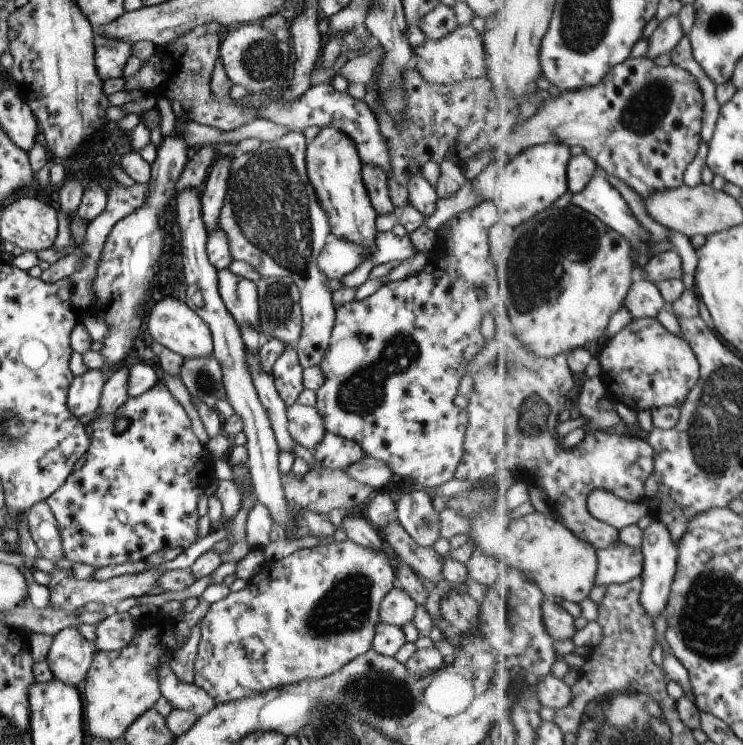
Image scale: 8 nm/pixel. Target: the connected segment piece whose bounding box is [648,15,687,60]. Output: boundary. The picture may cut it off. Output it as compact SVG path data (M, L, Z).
M679 16L668 17L661 22L655 33L650 37L648 57L656 60L658 56L662 56L666 52L671 53L686 38L686 35L682 30Z

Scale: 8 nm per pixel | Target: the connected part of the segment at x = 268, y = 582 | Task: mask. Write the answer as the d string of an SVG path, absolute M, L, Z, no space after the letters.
M347 539L300 549L288 557L282 558L277 564L269 563L263 566L258 574L255 574L247 581L247 585L242 590L230 592L226 598L211 604L210 609L202 618L200 622L201 638L193 669L195 685L202 688L216 702L216 705L224 704L225 702L232 702L232 700L242 700L250 694L262 694L262 692L268 692L274 690L274 688L282 688L282 686L290 686L290 684L302 684L304 680L318 680L330 676L330 674L338 672L340 668L346 666L348 662L354 660L357 656L366 654L372 649L376 626L381 622L378 614L380 602L397 584L392 557L390 550L386 547L382 549L364 548L364 546Z

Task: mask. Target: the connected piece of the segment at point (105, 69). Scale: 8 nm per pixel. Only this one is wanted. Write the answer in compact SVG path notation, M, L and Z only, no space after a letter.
M96 33L94 44L94 60L98 76L103 81L110 78L124 78L124 66L126 66L128 58L132 56L134 43L104 38Z

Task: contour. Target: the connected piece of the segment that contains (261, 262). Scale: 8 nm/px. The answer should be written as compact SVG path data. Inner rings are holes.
M290 131L280 140L263 141L256 152L237 156L230 166L230 178L226 188L226 200L222 207L219 228L224 231L230 242L230 254L233 260L248 262L260 276L294 280L300 290L300 306L303 314L302 330L297 344L294 346L303 368L318 366L328 351L332 328L335 323L334 302L332 292L326 284L327 278L318 270L316 260L324 245L331 238L330 225L326 212L318 204L314 188L308 180L305 154L307 145L304 133Z

